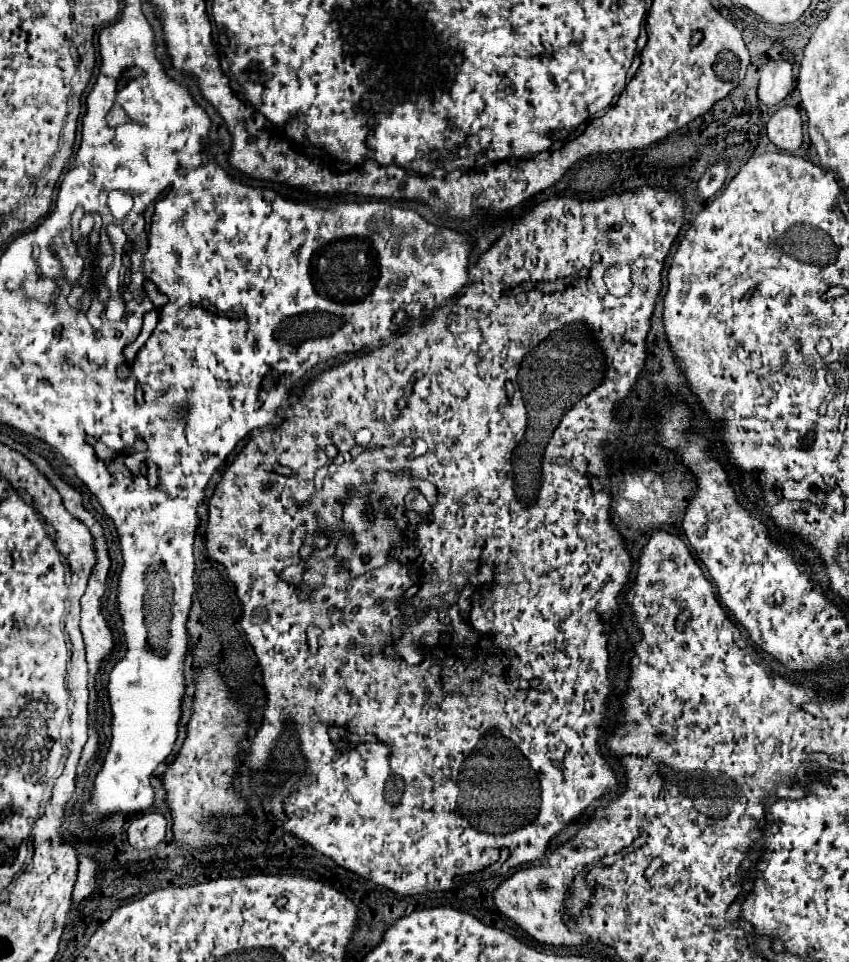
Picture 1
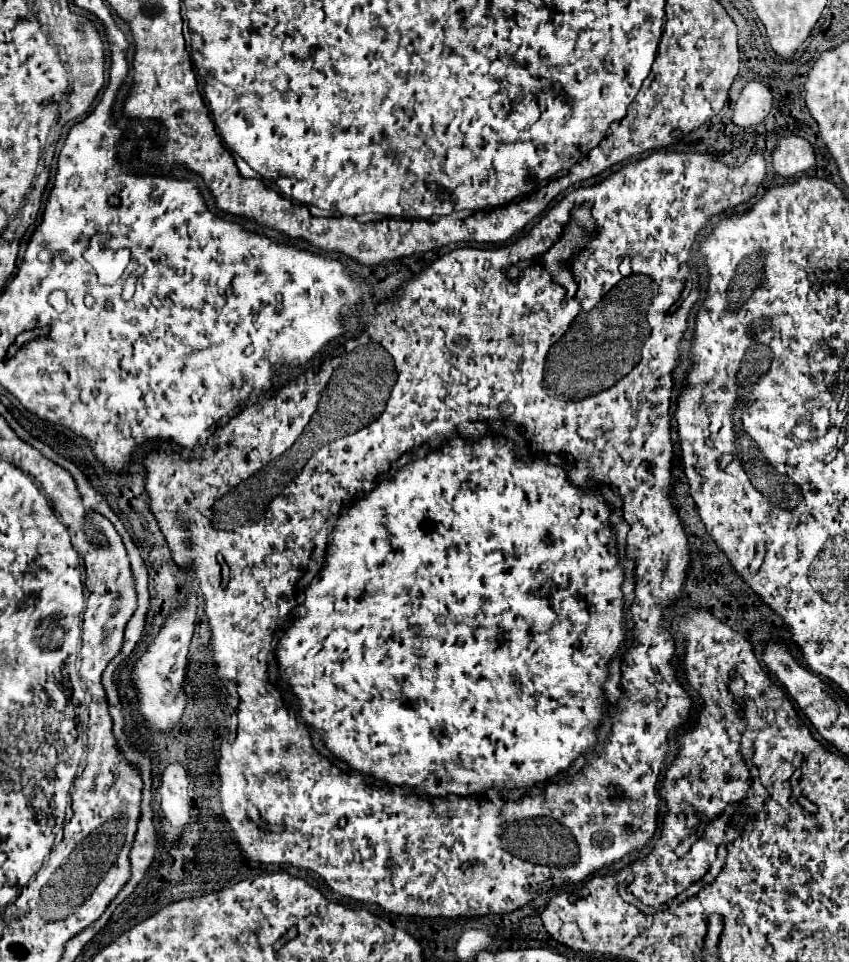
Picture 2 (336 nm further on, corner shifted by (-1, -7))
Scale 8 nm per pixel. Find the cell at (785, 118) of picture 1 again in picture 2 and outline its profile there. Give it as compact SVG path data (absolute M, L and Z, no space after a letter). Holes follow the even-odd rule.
M787 135L777 143L771 159L779 175L795 177L815 165L815 151L807 139L799 135Z

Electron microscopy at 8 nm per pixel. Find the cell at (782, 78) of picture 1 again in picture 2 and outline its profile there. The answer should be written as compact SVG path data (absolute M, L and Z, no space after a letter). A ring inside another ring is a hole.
M751 81L743 87L735 103L733 123L739 127L753 127L761 123L771 109L773 109L773 91L769 89L769 85Z

